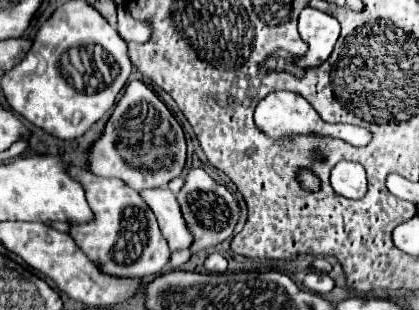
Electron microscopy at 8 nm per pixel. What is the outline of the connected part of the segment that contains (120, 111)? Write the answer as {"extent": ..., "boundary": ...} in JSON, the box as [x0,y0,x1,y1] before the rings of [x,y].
{"extent":[87,80,187,192],"boundary":[[[133,80],[113,108],[101,136],[91,144],[87,152],[87,170],[95,176],[119,178],[133,190],[141,192],[145,188],[163,188],[171,178],[181,176],[185,154],[187,146],[179,122],[155,92],[143,82]]]}

